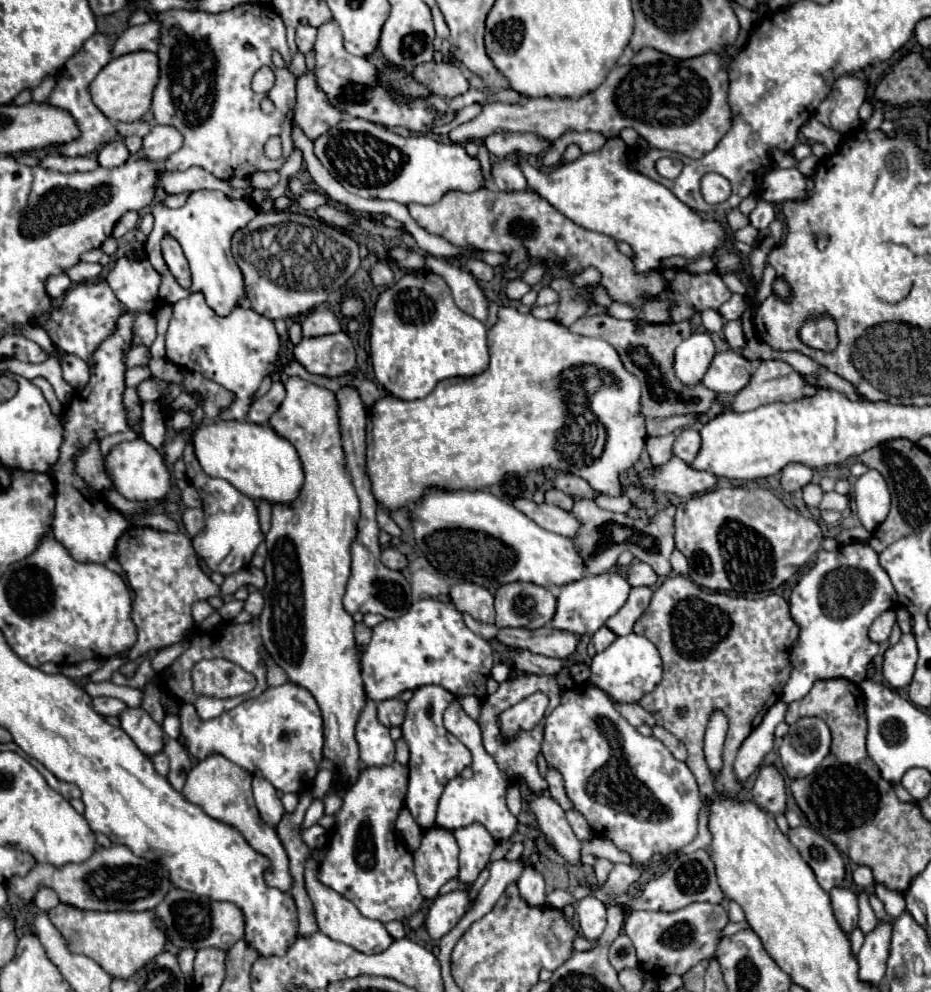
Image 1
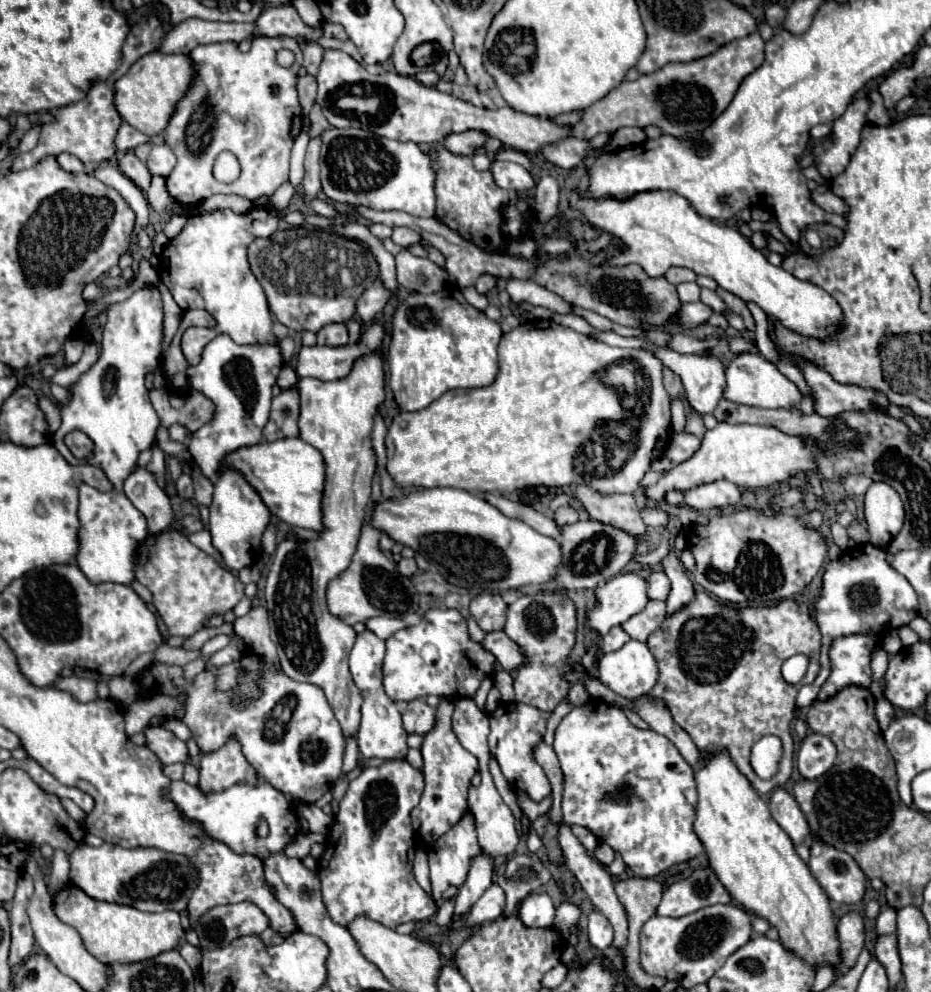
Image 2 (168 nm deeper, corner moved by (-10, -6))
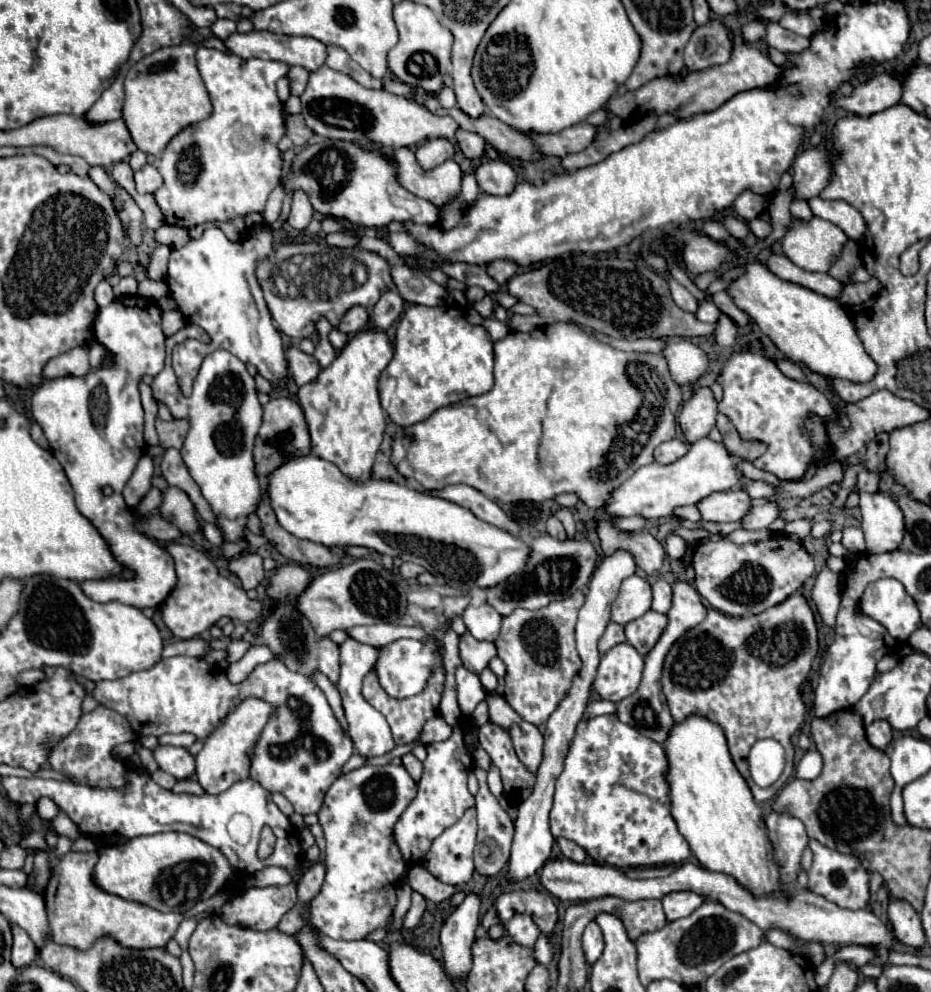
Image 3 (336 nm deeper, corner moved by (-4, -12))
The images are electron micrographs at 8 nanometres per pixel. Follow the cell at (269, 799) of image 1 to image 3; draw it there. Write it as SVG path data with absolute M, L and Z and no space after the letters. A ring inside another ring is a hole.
M131 770L127 774L127 788L125 790L97 790L81 784L73 784L69 780L43 780L43 778L17 778L17 776L3 776L1 786L5 788L9 800L17 804L37 804L43 796L51 798L77 826L83 834L121 834L125 838L135 838L143 834L159 834L159 832L185 832L191 834L213 848L221 850L229 864L243 874L253 876L255 872L267 866L283 866L291 872L293 878L299 876L299 864L303 858L299 846L299 832L289 822L277 804L271 800L271 792L267 792L261 784L247 778L243 782L235 782L229 790L211 796L193 796L193 794L175 794L171 790L159 788L147 772ZM235 814L243 814L243 844L231 838L229 822ZM269 824L273 834L277 836L273 854L265 860L257 858L257 844L261 828Z

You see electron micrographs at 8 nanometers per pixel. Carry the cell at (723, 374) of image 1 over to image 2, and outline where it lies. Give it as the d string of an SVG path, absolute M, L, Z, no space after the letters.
M743 352L735 356L735 360L727 366L727 386L725 386L725 398L735 404L745 404L745 406L755 406L755 408L785 408L785 410L795 410L801 402L801 392L799 388L785 378L777 366L769 360L765 360L759 352Z

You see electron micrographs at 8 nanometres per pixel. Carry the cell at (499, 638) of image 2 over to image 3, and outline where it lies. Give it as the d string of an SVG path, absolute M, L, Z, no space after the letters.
M469 632L465 636L461 636L461 640L459 640L459 654L461 654L463 666L475 674L483 672L487 668L489 660L497 656L493 642L475 640Z

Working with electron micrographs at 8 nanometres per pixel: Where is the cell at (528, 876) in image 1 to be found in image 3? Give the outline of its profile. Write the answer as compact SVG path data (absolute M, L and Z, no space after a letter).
M515 914L509 922L507 922L507 934L521 946L533 946L537 936L539 936L539 928L537 924L523 914Z

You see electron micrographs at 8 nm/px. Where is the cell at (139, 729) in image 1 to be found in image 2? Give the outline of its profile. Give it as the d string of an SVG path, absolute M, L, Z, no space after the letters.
M149 726L145 730L147 736L147 748L151 748L161 764L177 764L177 762L187 762L189 760L189 750L187 744L181 742L175 734L169 734L169 730L161 726Z

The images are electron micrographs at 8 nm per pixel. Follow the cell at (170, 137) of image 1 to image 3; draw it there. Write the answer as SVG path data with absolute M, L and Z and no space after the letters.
M145 164L139 172L135 172L135 184L141 194L153 194L163 184L163 176L153 164Z

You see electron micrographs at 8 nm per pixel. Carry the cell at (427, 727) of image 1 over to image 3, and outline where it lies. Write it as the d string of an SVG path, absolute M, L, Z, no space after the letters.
M455 724L451 738L435 744L427 744L427 758L423 762L423 776L419 780L419 792L415 800L401 814L395 824L395 840L407 862L419 862L429 852L433 840L451 824L455 824L467 808L475 804L475 798L467 790L467 774L471 768L471 754L463 746L461 728Z

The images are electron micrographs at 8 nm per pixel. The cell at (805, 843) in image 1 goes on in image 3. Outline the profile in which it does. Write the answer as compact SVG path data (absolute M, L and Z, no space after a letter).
M809 840L809 848L813 852L813 866L809 868L809 890L839 904L841 908L861 910L869 902L869 876L861 862L851 854L841 854L837 850L829 850L817 840Z

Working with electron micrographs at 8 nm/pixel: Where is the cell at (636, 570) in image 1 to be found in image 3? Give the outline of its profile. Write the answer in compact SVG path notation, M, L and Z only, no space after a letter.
M657 578L653 584L651 584L651 590L653 590L653 606L651 610L655 612L661 612L665 614L671 606L671 584L667 584L663 578Z

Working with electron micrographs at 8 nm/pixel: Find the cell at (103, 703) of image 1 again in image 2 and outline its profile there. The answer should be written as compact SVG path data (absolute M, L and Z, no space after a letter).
M153 696L153 698L139 698L125 710L125 724L127 734L143 732L151 718L157 714L167 714L173 718L181 718L183 714L183 698L167 698L167 696Z

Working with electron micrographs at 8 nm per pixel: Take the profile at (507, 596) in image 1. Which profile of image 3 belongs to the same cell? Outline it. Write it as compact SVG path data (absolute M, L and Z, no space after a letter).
M579 590L567 600L551 602L539 610L515 608L515 612L503 618L501 634L495 640L499 650L497 656L507 668L503 696L529 724L539 726L547 722L581 668L581 660L575 650L575 622L583 600L585 596Z

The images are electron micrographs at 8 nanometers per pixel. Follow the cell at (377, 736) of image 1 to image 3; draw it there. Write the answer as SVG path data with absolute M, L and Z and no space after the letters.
M347 638L341 644L341 678L339 678L339 694L343 700L343 708L345 708L345 716L349 722L349 736L353 740L355 750L369 758L369 756L383 756L387 752L391 752L395 748L393 736L391 736L391 728L385 720L385 716L381 712L377 712L371 704L365 702L365 698L361 696L361 682L367 676L367 672L373 670L377 662L377 648L369 646L369 644L361 644L353 638Z

